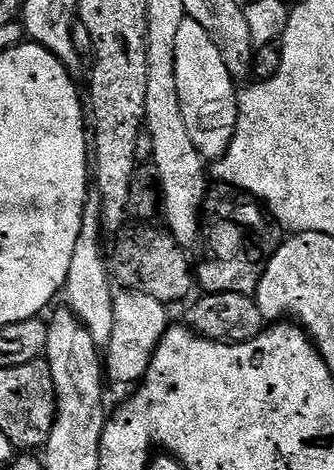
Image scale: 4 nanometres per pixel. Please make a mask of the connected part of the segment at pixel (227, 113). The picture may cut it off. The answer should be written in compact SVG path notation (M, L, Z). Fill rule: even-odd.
M185 19L174 41L174 78L178 81L178 102L182 102L182 118L186 121L186 130L190 130L190 138L198 154L205 161L215 162L226 154L230 142L234 138L234 130L238 122L238 84L232 79L230 70L226 70L226 62L222 62L222 54L218 54L218 46L214 46L214 38L198 26L198 22Z

